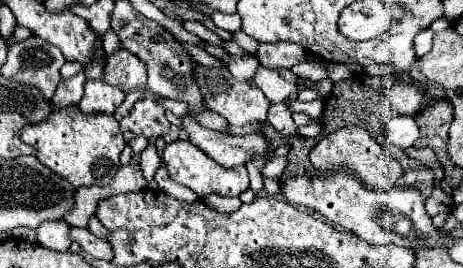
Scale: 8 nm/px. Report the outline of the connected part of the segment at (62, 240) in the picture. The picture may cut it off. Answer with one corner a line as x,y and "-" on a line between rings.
44,221
38,227
38,243
54,251
68,251
72,245
68,229
70,225
64,221

